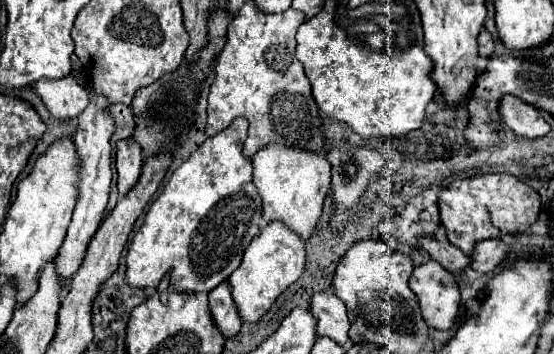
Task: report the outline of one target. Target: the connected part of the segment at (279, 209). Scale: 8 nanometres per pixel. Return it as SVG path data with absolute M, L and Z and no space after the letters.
M265 147L253 157L253 185L263 201L261 215L269 221L283 221L303 241L309 241L323 213L323 201L331 185L331 165L323 155L309 155L289 147Z

